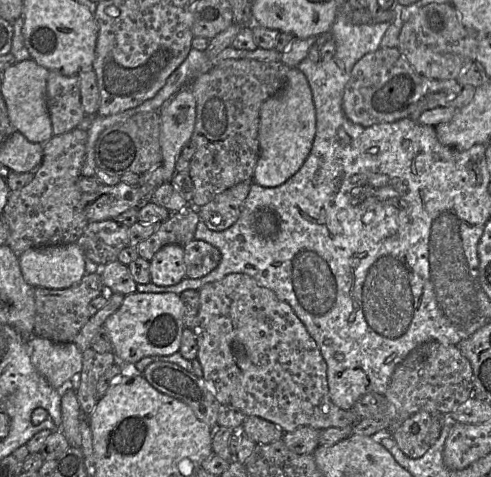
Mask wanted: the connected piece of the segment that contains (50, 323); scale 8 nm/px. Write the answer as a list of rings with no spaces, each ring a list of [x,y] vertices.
[[[99,272],[86,273],[78,284],[66,289],[35,287],[34,335],[58,343],[73,342],[91,317],[88,311],[89,303],[103,293],[105,286]]]

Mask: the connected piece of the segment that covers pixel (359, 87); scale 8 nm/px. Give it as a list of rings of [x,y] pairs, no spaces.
[[[380,47],[354,65],[344,89],[342,108],[351,122],[370,126],[414,118],[423,110],[436,106],[438,101],[455,98],[461,90],[462,85],[457,80],[428,79],[417,73],[397,47]]]

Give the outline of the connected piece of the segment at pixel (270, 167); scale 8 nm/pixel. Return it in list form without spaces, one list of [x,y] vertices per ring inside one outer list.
[[[290,67],[283,88],[260,108],[260,150],[253,182],[263,187],[277,187],[286,182],[307,159],[315,133],[316,112],[308,80],[297,67]]]

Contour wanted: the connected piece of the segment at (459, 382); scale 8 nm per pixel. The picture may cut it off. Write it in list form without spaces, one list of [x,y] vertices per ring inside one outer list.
[[[436,340],[424,342],[414,348],[395,368],[384,394],[388,405],[383,416],[377,419],[359,419],[353,425],[352,435],[372,436],[381,430],[394,432],[403,421],[421,411],[450,415],[472,393],[472,368],[459,346]]]

